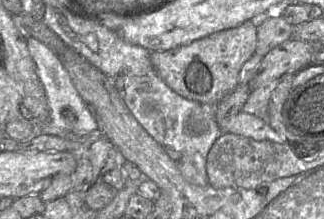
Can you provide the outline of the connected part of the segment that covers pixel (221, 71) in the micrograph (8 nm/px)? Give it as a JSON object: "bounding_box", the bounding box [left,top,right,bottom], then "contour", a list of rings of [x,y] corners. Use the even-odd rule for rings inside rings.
{"bounding_box":[151,21,257,104],"contour":[[[245,21],[188,44],[151,52],[151,63],[159,77],[177,94],[201,104],[218,104],[238,84],[243,64],[255,53],[257,21]]]}

